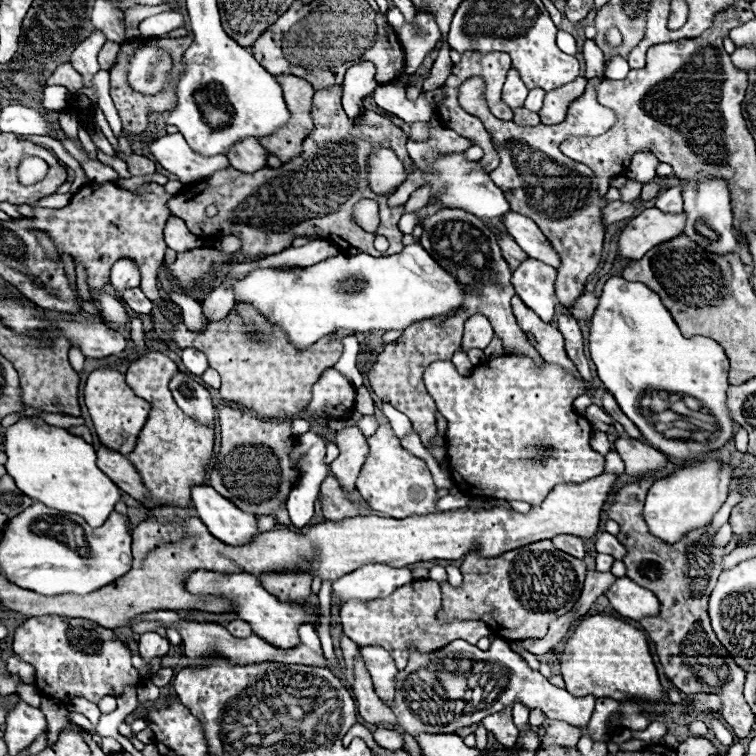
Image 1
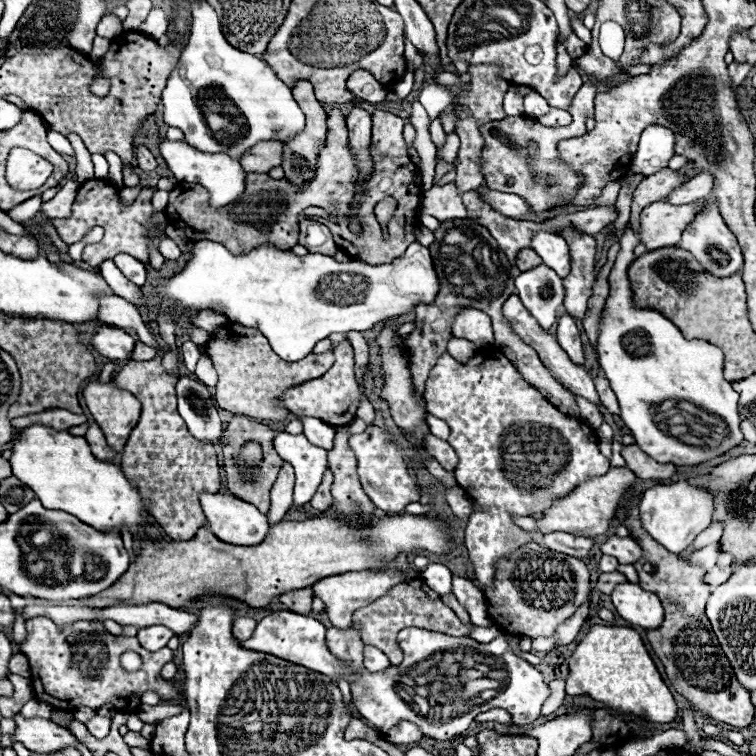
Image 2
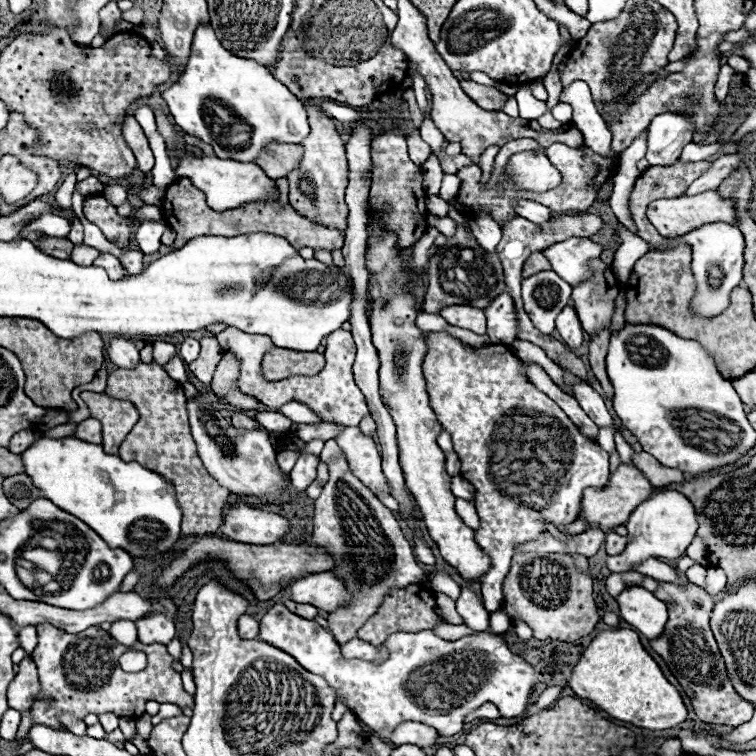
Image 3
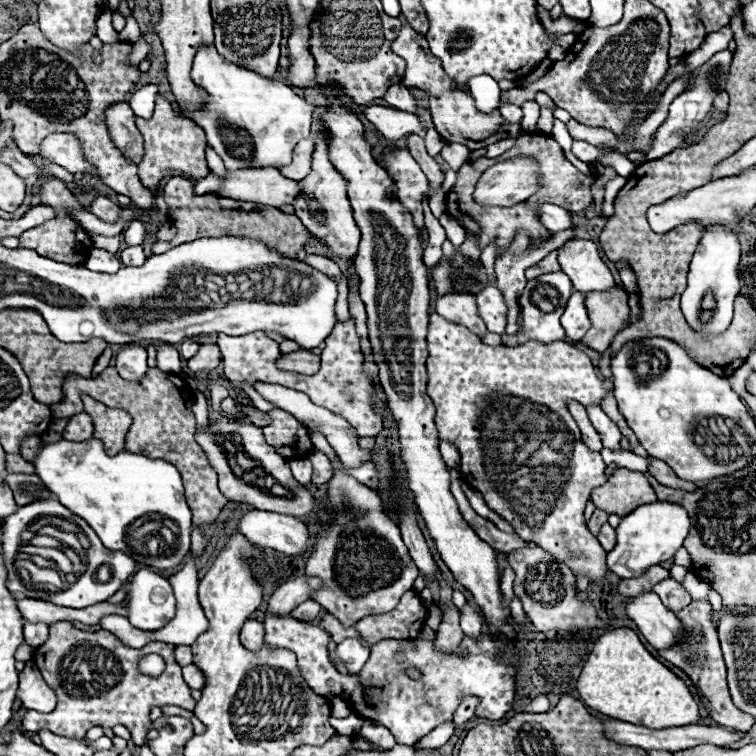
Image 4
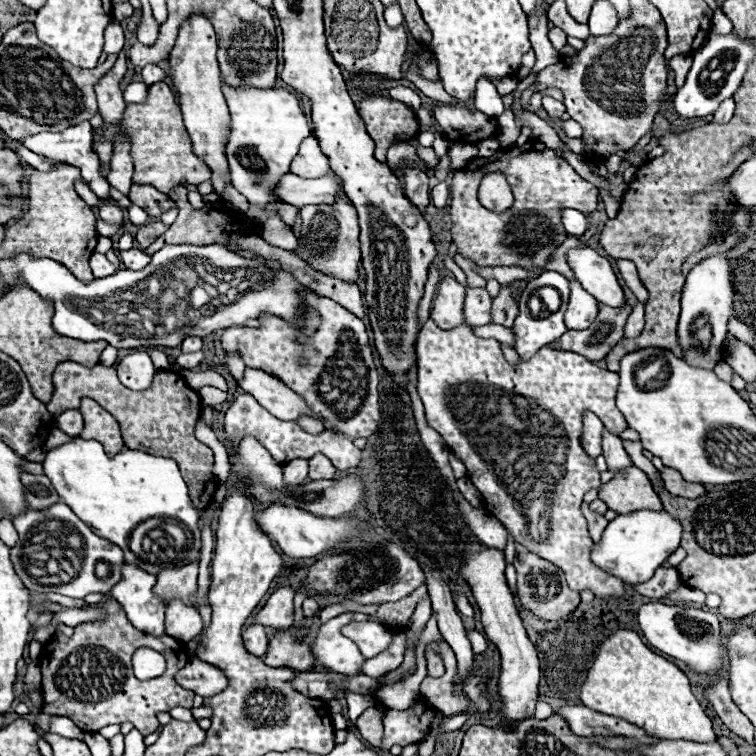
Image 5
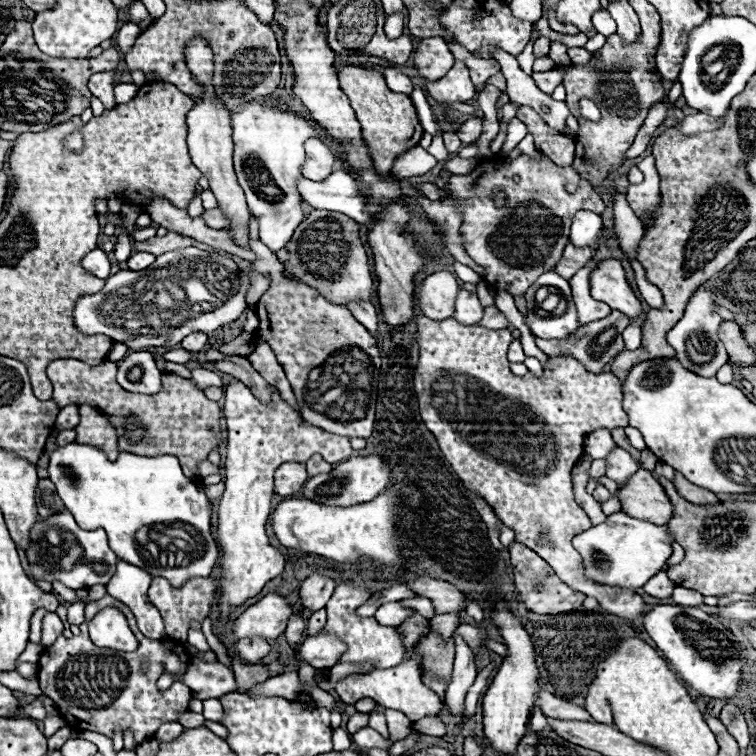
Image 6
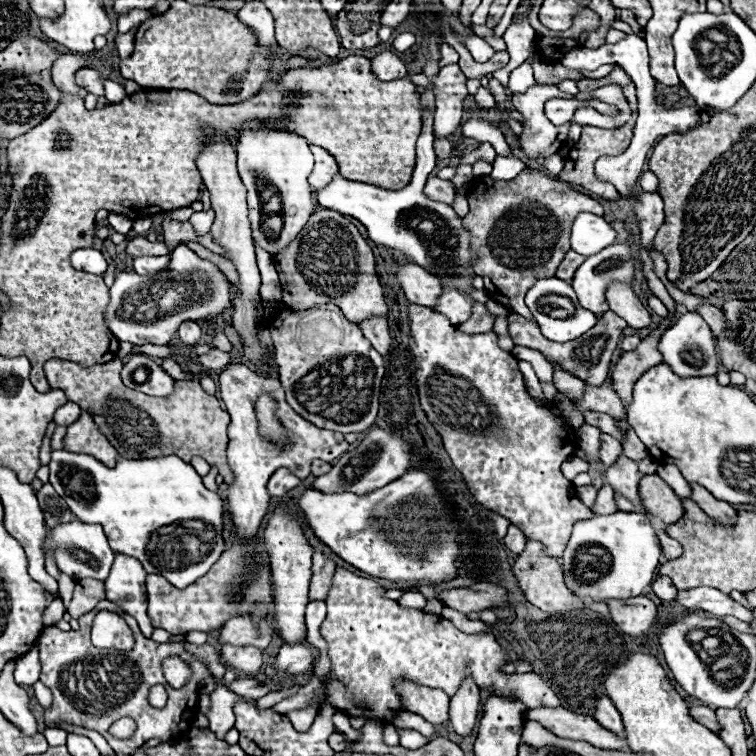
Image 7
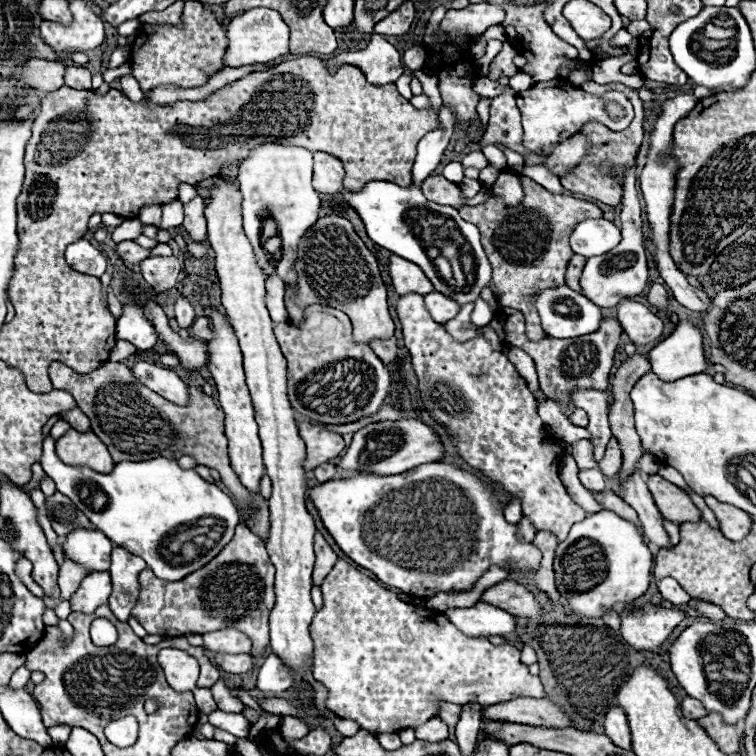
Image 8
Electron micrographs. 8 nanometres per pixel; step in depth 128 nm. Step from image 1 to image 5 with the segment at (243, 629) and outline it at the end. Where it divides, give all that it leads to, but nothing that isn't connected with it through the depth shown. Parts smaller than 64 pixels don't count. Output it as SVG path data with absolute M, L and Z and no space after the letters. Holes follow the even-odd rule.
M252 624L250 628L246 628L242 632L242 638L244 638L244 646L250 654L254 654L254 656L264 656L266 654L268 636L266 636L266 630L260 624Z

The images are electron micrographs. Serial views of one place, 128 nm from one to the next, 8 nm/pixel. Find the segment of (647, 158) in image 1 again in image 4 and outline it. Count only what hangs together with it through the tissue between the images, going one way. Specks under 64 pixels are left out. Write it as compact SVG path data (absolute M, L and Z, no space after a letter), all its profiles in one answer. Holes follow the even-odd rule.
M722 50L722 52L716 52L706 64L702 64L700 68L694 70L694 86L690 90L684 90L682 94L678 94L674 98L674 102L670 104L670 112L668 112L668 118L664 120L664 124L656 130L656 140L654 140L654 146L652 150L646 154L648 160L656 160L656 158L662 158L666 154L670 154L672 150L676 150L682 142L684 142L684 136L690 134L698 124L700 120L706 118L706 114L712 110L712 102L718 94L718 88L724 90L726 88L726 72L730 72L730 64L732 64L732 52L730 50Z

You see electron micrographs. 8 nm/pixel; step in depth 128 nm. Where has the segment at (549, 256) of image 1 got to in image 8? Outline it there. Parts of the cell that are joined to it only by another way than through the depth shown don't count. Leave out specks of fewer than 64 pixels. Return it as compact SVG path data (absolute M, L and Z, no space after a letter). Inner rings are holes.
M632 300L618 304L618 320L634 344L650 344L662 334L662 320L648 306Z

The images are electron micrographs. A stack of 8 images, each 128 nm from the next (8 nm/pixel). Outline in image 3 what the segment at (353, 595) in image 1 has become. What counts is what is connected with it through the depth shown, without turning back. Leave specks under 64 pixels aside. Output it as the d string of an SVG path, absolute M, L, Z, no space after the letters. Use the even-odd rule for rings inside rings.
M318 572L312 576L302 576L290 586L290 598L294 602L312 602L324 612L332 612L350 600L344 590L344 582L330 572Z

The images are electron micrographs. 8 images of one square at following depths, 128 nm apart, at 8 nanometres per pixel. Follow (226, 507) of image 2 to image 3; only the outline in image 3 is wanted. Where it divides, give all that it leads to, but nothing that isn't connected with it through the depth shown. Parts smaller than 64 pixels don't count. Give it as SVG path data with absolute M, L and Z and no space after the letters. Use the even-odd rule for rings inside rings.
M246 504L230 508L220 526L220 532L224 532L230 540L256 546L280 542L290 534L290 530L292 524L288 518L274 512L250 508Z

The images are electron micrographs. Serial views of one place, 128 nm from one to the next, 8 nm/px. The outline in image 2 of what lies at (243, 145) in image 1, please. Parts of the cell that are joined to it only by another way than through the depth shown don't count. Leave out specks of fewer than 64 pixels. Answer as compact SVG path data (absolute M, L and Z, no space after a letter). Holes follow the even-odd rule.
M268 140L268 142L258 142L254 148L250 148L242 158L240 164L248 172L260 172L268 174L272 168L282 164L282 152L284 152L284 142L278 140Z

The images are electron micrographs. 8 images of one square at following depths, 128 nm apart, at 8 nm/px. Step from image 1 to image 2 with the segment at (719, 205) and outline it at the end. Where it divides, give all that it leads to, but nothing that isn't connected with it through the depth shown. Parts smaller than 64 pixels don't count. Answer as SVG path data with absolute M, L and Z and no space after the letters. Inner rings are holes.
M708 200L708 206L684 230L682 240L676 246L692 252L692 256L704 266L704 270L716 278L728 278L742 270L742 252L740 252L738 240L730 232L730 228L724 224L724 220L718 212L718 204L714 200Z

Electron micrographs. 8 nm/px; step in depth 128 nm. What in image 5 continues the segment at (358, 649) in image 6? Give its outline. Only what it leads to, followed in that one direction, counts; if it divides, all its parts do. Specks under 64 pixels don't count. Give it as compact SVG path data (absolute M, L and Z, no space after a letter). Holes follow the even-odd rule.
M350 622L342 628L342 634L356 642L364 658L374 658L392 644L390 630L376 622Z

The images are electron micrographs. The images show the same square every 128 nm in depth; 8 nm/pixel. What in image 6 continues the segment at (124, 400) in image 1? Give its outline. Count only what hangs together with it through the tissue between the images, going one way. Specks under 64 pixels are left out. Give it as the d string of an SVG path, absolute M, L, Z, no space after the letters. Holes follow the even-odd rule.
M82 404L80 406L80 424L74 428L76 430L76 442L78 444L90 444L108 456L108 460L116 460L118 456L118 446L116 446L116 432L108 424L106 416L98 412L96 408Z

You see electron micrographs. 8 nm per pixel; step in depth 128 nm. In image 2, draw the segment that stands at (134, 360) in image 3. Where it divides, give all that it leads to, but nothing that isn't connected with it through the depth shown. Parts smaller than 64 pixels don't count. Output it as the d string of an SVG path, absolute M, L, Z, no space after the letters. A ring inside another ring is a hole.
M104 326L100 328L100 332L94 336L92 346L106 358L110 360L130 360L132 352L134 352L134 338L130 334L126 334L120 328L110 328Z

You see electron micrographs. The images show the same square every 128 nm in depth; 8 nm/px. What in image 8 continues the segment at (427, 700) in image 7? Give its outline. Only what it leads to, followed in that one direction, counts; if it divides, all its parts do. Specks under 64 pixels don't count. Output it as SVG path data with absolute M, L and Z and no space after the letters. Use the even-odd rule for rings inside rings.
M444 702L440 706L440 712L438 716L448 724L448 726L456 726L456 722L460 720L460 714L462 714L462 706L460 704L450 704L450 702Z

